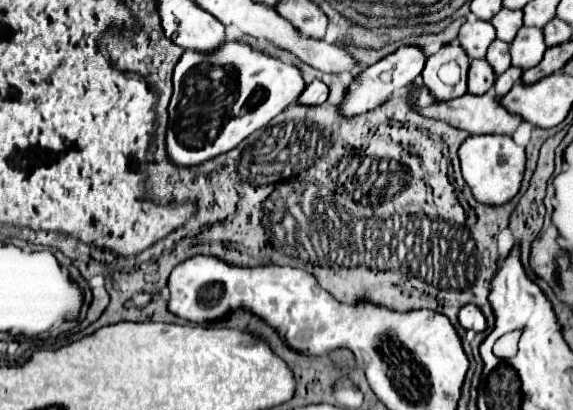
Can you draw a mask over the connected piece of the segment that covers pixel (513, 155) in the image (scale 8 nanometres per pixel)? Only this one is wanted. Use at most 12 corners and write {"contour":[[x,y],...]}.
{"contour":[[511,136],[461,144],[473,198],[503,206],[521,188],[525,148]]}

